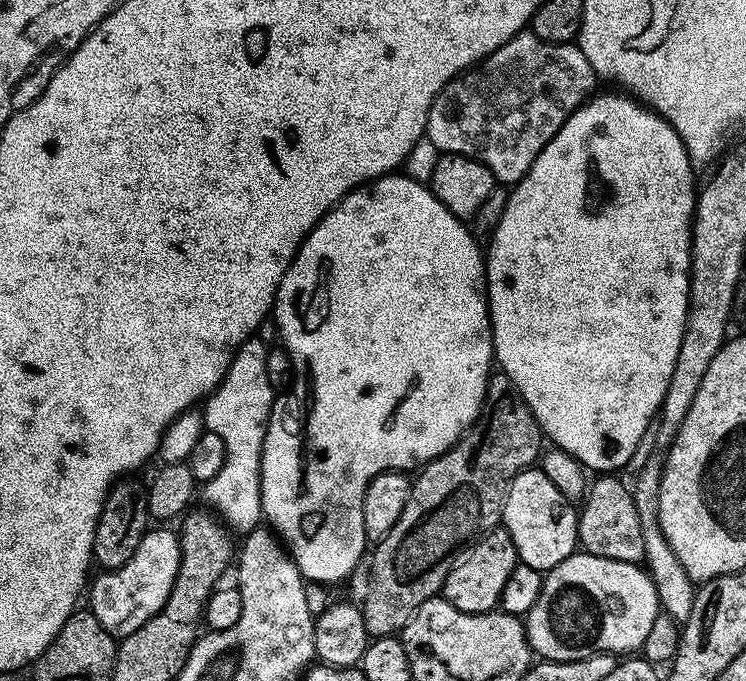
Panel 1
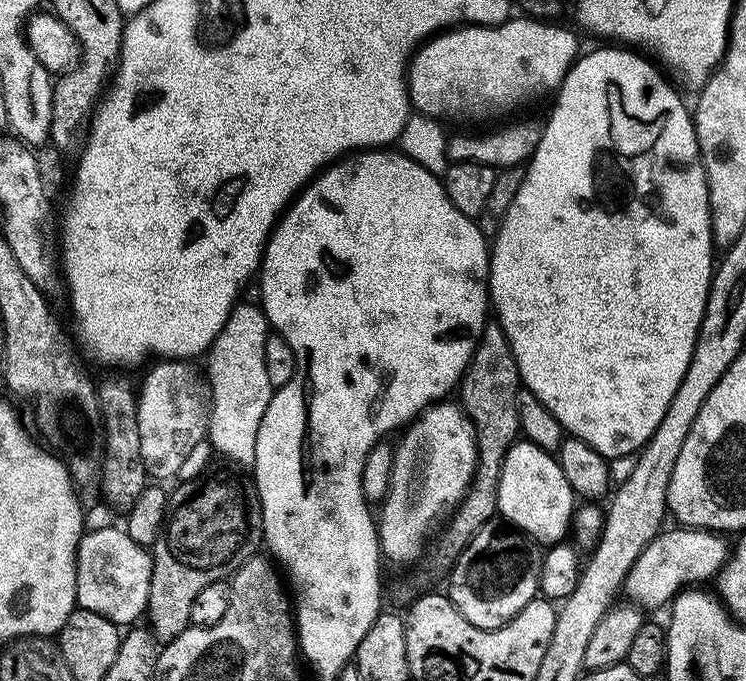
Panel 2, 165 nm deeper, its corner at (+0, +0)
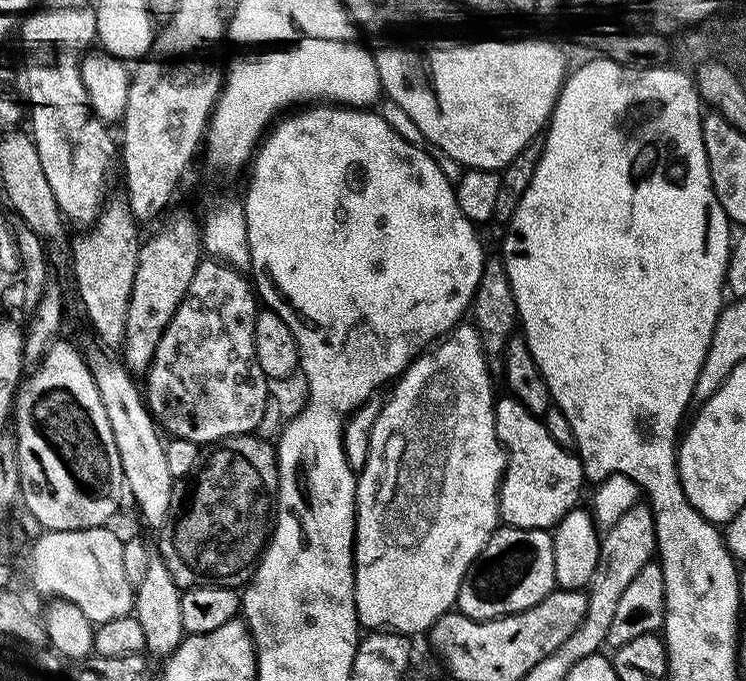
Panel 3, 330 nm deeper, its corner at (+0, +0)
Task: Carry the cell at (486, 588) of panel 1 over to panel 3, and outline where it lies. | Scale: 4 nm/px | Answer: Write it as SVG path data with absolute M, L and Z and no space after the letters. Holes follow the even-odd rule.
M497 527L486 546L482 546L478 558L474 558L474 562L466 570L455 607L462 615L469 616L472 620L497 620L500 616L513 616L516 612L542 602L542 598L549 596L557 587L552 539L553 533L542 528Z

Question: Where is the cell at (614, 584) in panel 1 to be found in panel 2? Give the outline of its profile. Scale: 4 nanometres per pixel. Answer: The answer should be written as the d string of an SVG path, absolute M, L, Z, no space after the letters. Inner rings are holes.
M672 526L672 529L661 531L638 554L628 577L624 580L623 591L633 605L641 609L660 608L669 603L677 592L693 582L711 581L719 572L720 567L727 562L730 555L730 544L723 535L715 532L705 532L702 528L685 528Z

